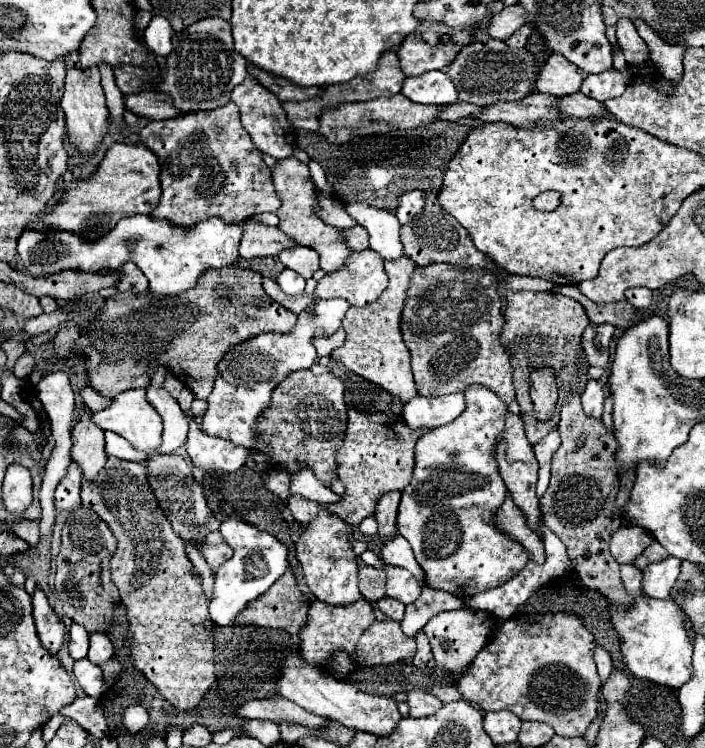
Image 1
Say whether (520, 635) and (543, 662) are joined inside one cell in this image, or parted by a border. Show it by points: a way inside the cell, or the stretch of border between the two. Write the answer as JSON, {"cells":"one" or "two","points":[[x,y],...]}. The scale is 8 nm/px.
{"cells":"one","points":[[539,643]]}

